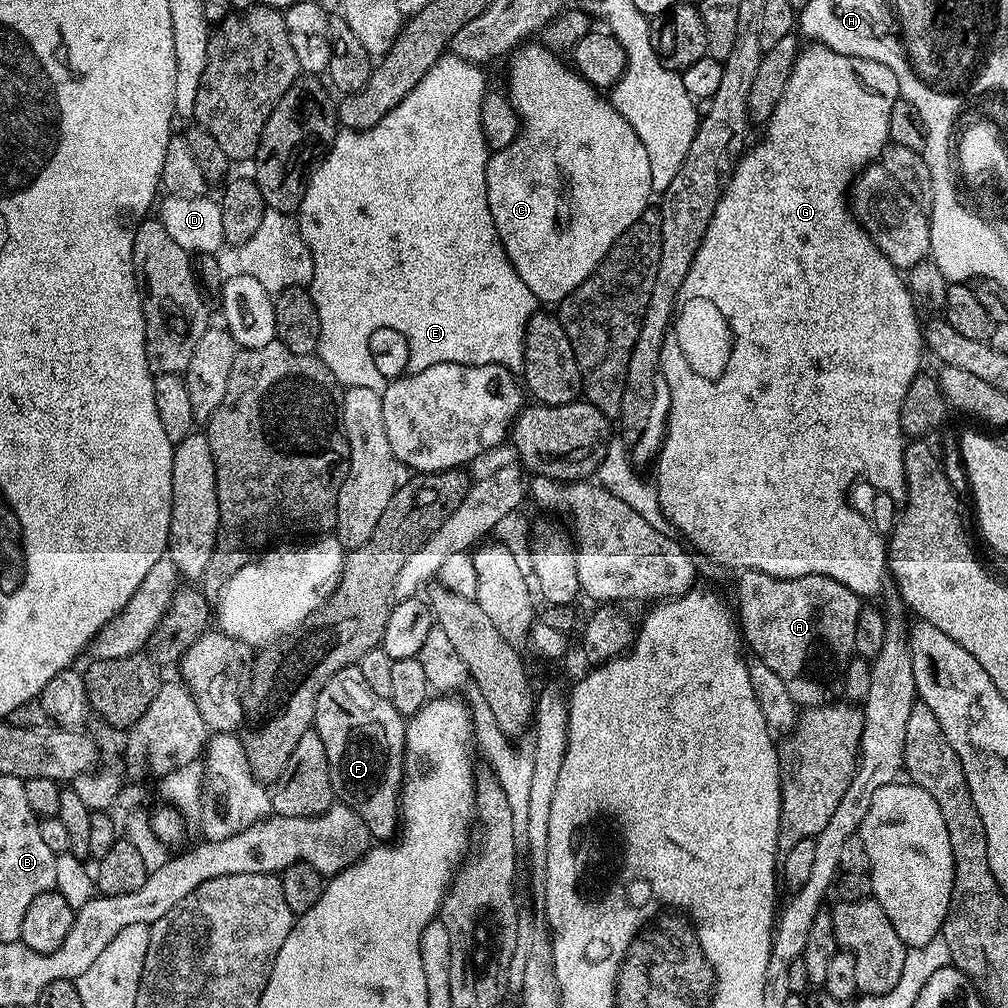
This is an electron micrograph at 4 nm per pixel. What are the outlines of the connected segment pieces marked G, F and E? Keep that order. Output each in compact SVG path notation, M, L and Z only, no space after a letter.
M815 42L801 51L794 62L790 82L786 82L786 90L782 90L782 98L768 120L768 133L764 140L758 141L753 148L751 145L737 160L718 206L714 206L710 226L698 246L698 254L694 254L690 274L686 274L686 282L682 282L682 290L678 290L672 326L660 355L662 381L670 386L670 410L667 433L654 460L654 487L669 525L677 528L681 537L688 536L687 543L697 553L700 551L724 568L758 570L778 580L825 576L834 578L834 582L842 582L859 598L878 595L884 576L886 580L886 540L862 513L848 505L848 487L855 480L865 480L870 487L881 488L892 500L900 502L907 497L904 477L906 437L900 429L900 411L910 382L921 375L920 359L926 356L922 320L916 317L918 307L905 277L901 269L892 265L890 258L883 256L867 231L854 219L848 197L858 173L879 161L880 153L890 143L890 110L894 110L899 99L898 78L894 70L882 62L838 54Z
M353 666L338 670L338 674L334 674L326 686L322 686L316 703L314 730L318 738L322 738L322 746L326 750L333 793L357 812L377 841L391 841L398 832L400 784L404 780L406 717L392 705L391 700L379 697L366 682L360 667Z
M451 54L440 57L439 62L433 66L382 119L372 128L364 131L340 130L336 133L336 141L333 142L324 159L317 164L308 179L306 194L302 198L298 209L298 223L300 233L314 258L314 274L310 291L312 301L318 310L318 322L320 323L320 340L316 344L316 352L320 361L328 367L330 374L340 374L346 378L348 386L348 366L340 364L342 358L340 348L340 332L346 332L348 324L354 320L362 320L366 312L372 312L372 308L382 308L384 314L384 328L398 330L406 338L410 346L410 362L408 372L426 370L426 366L438 366L442 362L451 364L500 364L503 368L519 369L524 363L524 335L530 318L538 311L538 301L534 294L530 294L530 286L518 278L518 270L510 262L502 242L498 238L498 230L494 226L494 214L490 214L490 202L486 198L486 166L490 155L489 144L483 132L483 122L480 118L483 108L484 95L489 91L490 85L484 81L485 69L478 64L472 64L469 60L463 60Z

